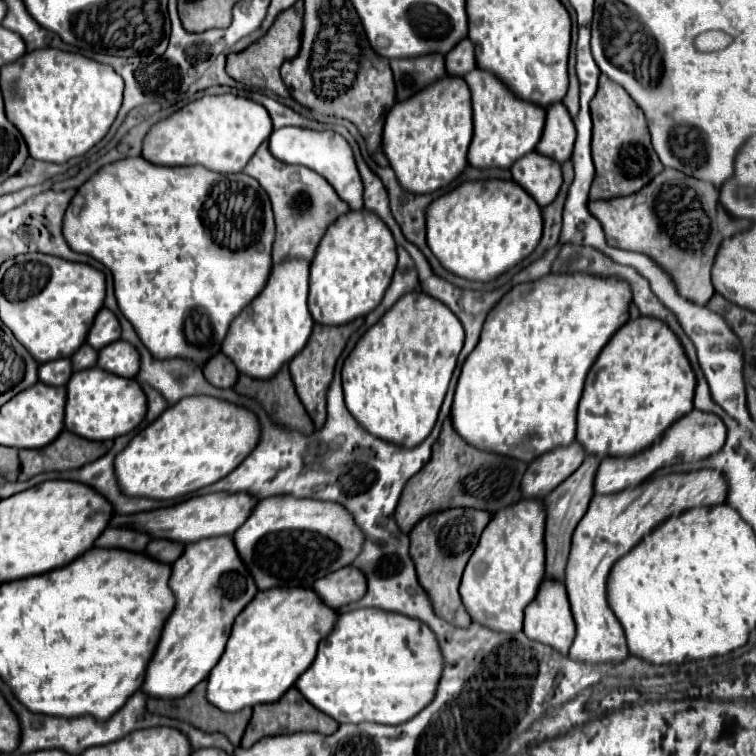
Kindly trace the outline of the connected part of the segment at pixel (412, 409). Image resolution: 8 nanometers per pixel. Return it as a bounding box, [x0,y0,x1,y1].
[342,290,462,448]

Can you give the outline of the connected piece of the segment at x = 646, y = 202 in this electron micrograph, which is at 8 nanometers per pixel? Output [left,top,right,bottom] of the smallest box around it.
[588,168,752,304]

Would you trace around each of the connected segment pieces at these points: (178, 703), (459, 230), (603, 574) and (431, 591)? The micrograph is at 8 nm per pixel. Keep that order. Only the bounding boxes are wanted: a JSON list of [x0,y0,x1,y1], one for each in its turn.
[[148,680,252,746],[426,180,542,282],[564,470,728,662],[410,508,490,626]]

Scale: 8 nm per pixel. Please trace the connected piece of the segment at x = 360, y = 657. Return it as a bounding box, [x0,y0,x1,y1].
[296,608,444,724]

